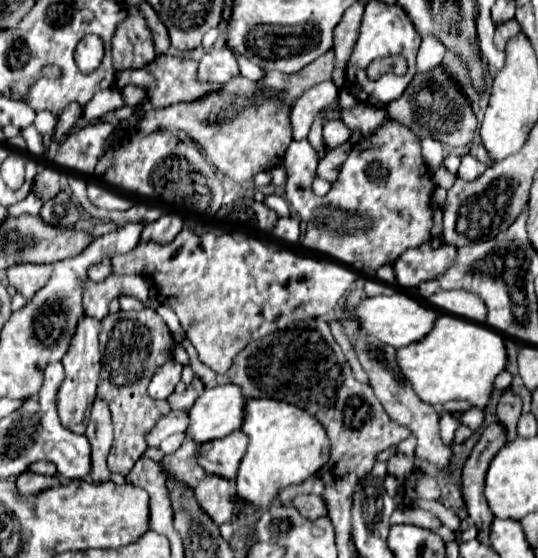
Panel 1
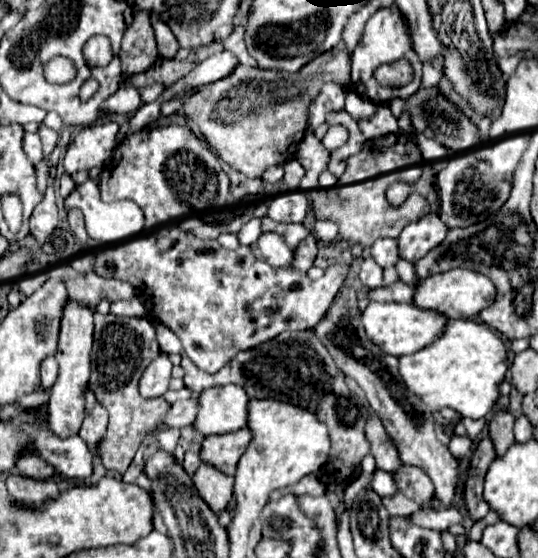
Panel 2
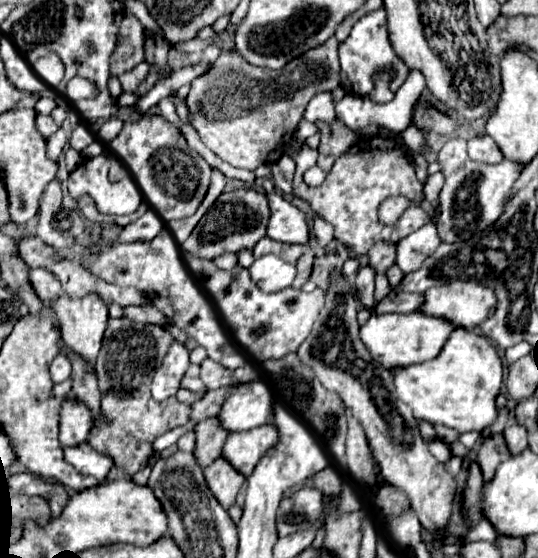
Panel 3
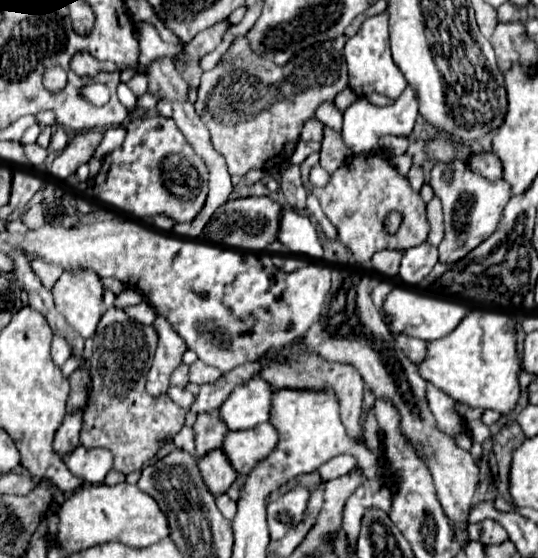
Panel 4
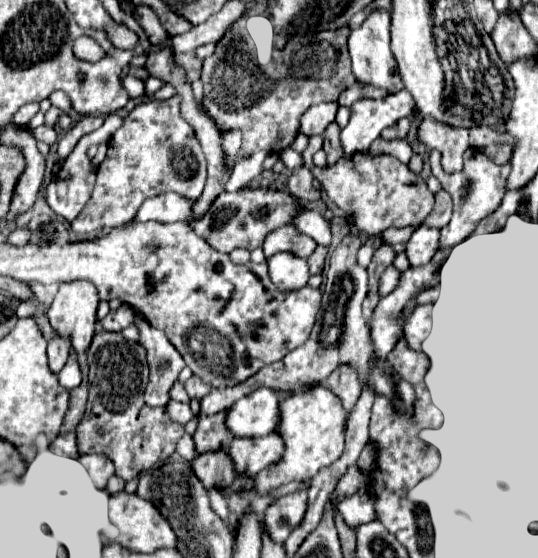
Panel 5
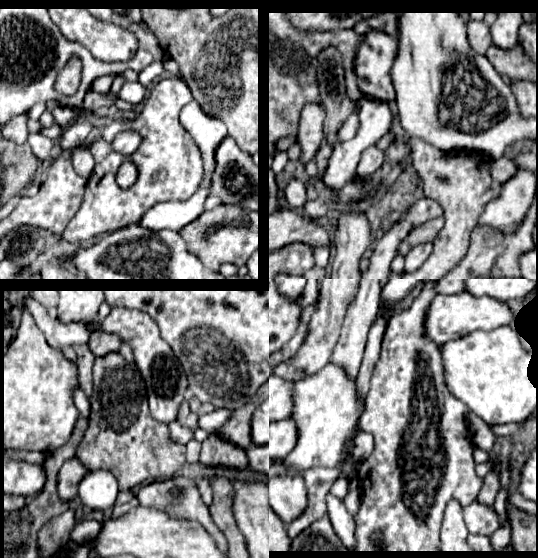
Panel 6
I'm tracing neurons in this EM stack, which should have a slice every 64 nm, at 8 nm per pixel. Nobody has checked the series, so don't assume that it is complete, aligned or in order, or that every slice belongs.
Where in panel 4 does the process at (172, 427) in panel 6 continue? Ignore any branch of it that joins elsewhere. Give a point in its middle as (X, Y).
(181, 397)

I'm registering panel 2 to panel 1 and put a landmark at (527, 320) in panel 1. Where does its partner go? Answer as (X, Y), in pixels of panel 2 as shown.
(530, 301)

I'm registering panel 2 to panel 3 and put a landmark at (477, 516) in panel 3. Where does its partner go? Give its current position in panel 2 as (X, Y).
(488, 500)

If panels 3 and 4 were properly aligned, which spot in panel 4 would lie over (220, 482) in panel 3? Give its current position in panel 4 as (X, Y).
(214, 482)

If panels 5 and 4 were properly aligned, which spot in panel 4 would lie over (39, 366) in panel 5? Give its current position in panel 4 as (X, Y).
(43, 350)

